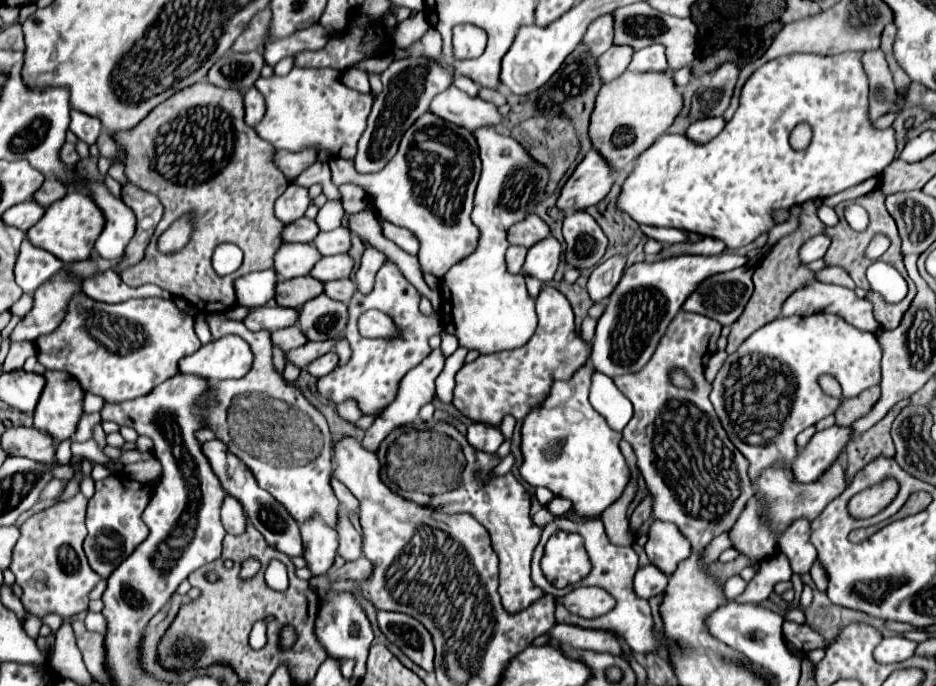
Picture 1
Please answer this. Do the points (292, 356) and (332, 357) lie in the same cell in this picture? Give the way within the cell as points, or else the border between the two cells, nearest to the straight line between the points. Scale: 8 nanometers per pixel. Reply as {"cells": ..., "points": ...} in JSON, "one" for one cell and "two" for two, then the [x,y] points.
{"cells":"two","points":[[306,369],[307,365],[310,365],[312,362],[314,362],[314,360],[317,360],[320,356],[323,356],[324,354],[333,351]]}

